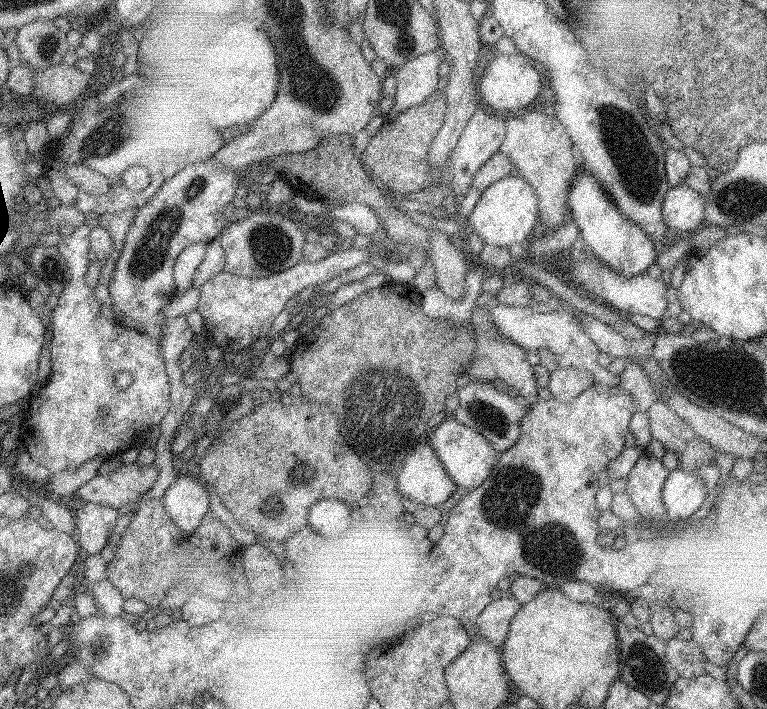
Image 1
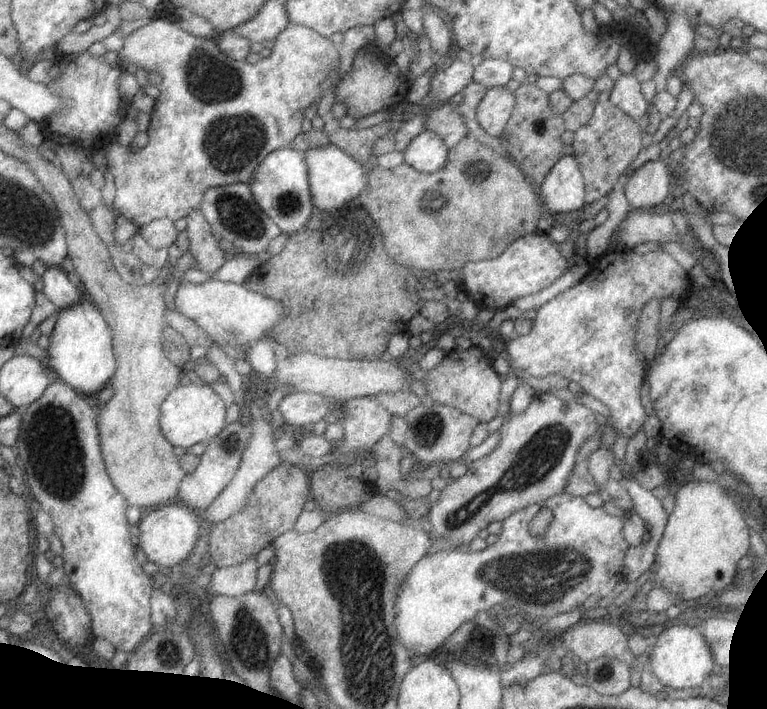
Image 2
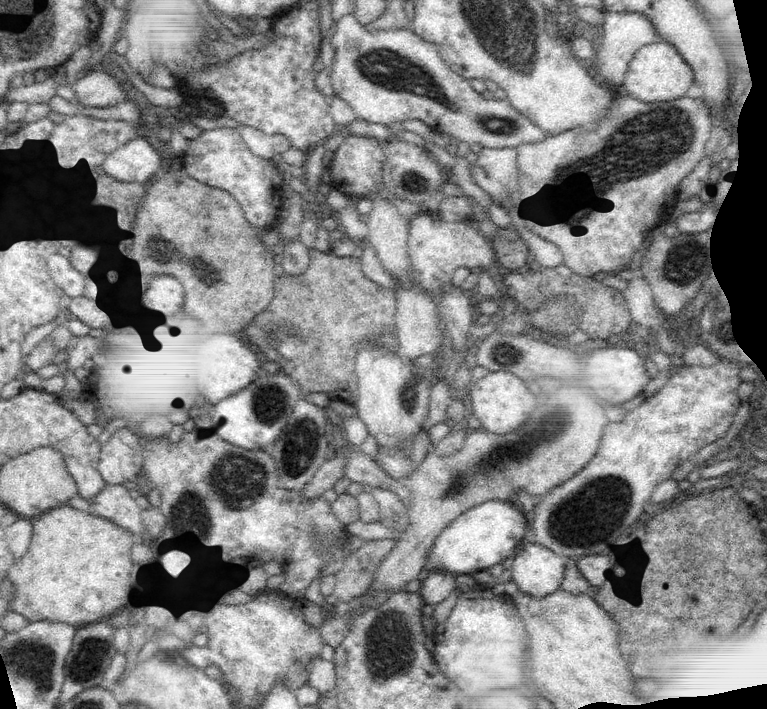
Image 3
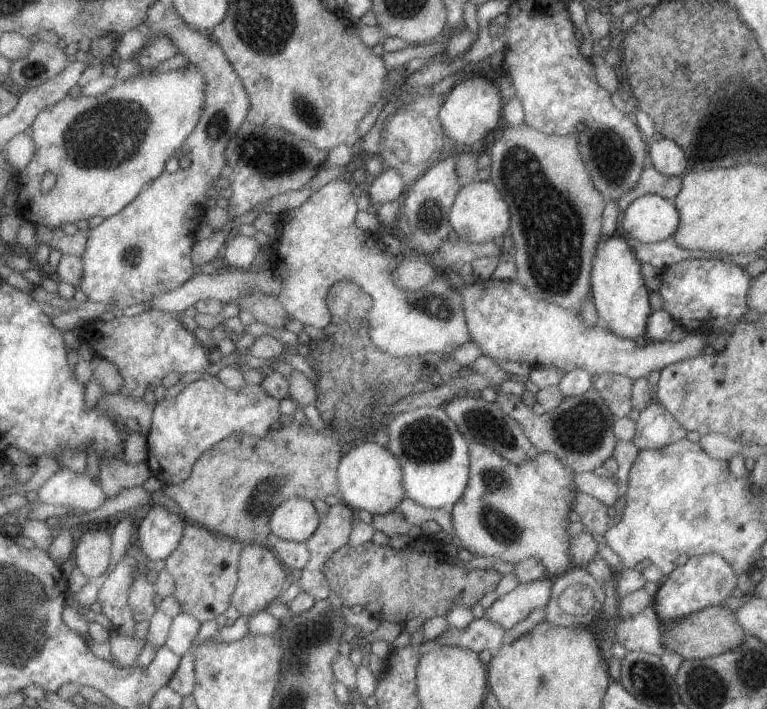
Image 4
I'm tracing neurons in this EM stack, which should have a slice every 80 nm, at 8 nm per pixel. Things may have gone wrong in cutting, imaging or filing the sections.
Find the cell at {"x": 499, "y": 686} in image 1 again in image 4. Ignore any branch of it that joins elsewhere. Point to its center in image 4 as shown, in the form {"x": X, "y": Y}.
{"x": 451, "y": 682}

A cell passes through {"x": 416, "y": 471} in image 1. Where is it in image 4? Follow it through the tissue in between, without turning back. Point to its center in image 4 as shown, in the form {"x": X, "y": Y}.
{"x": 370, "y": 477}

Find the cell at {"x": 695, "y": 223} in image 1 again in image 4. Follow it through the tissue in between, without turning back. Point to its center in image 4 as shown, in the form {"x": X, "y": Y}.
{"x": 650, "y": 220}

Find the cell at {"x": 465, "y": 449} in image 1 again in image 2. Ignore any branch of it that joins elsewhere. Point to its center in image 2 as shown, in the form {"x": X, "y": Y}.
{"x": 280, "y": 183}

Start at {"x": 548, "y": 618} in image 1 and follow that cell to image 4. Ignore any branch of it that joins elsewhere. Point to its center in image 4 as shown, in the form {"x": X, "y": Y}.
{"x": 553, "y": 680}

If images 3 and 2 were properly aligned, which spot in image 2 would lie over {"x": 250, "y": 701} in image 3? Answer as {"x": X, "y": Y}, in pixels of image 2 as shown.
{"x": 31, "y": 63}

